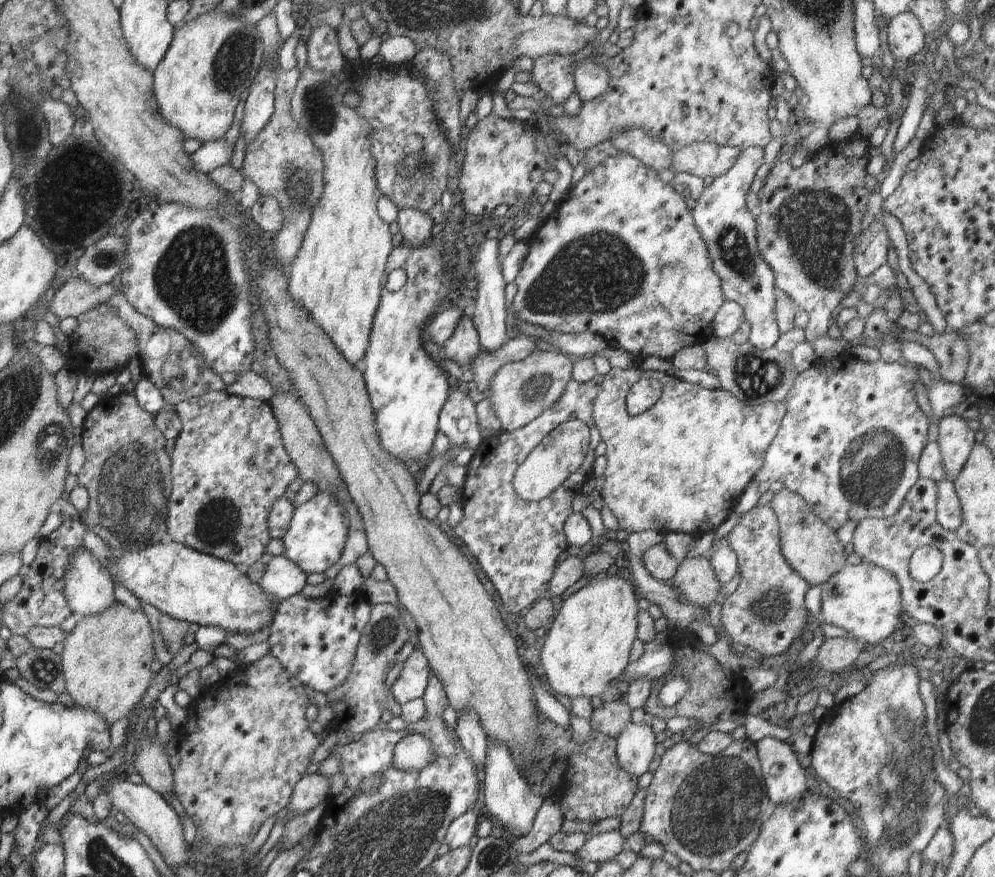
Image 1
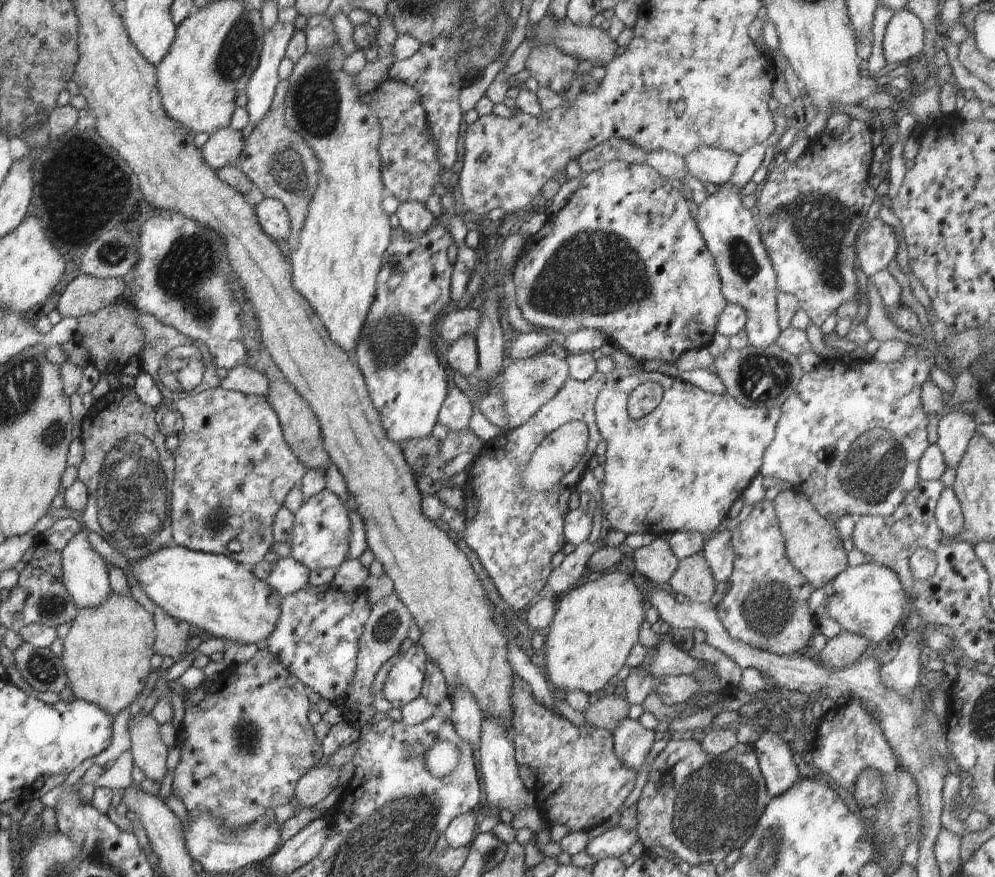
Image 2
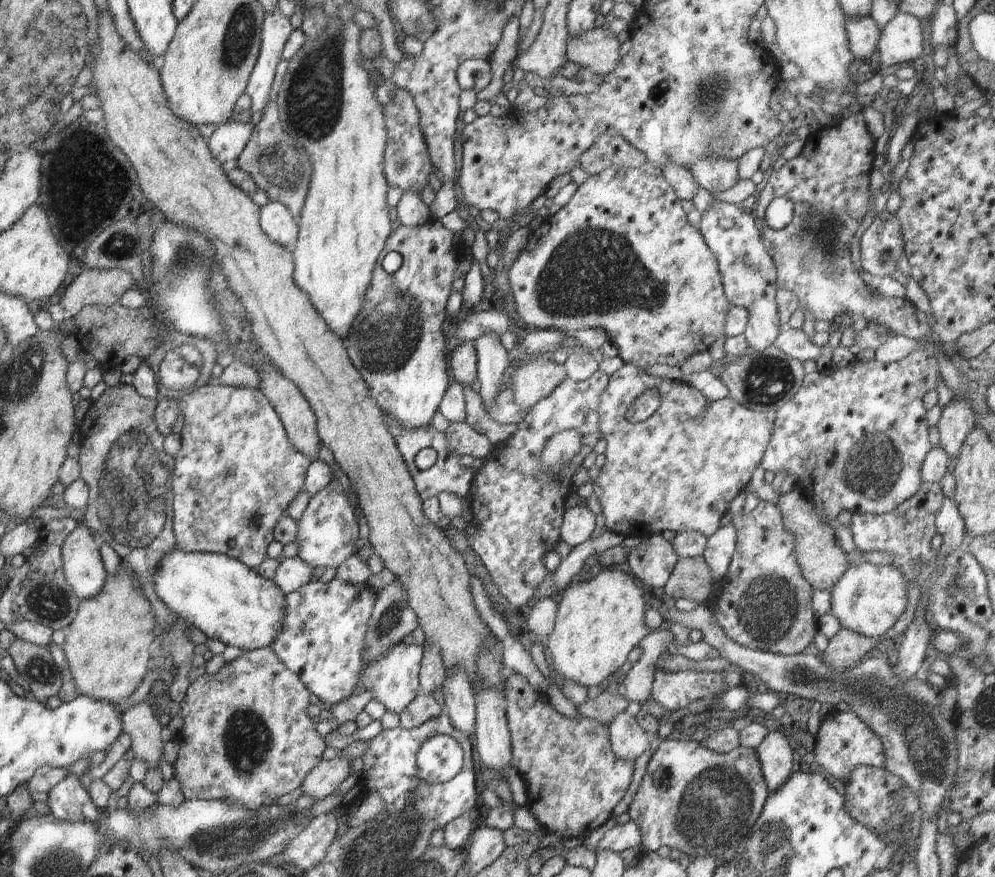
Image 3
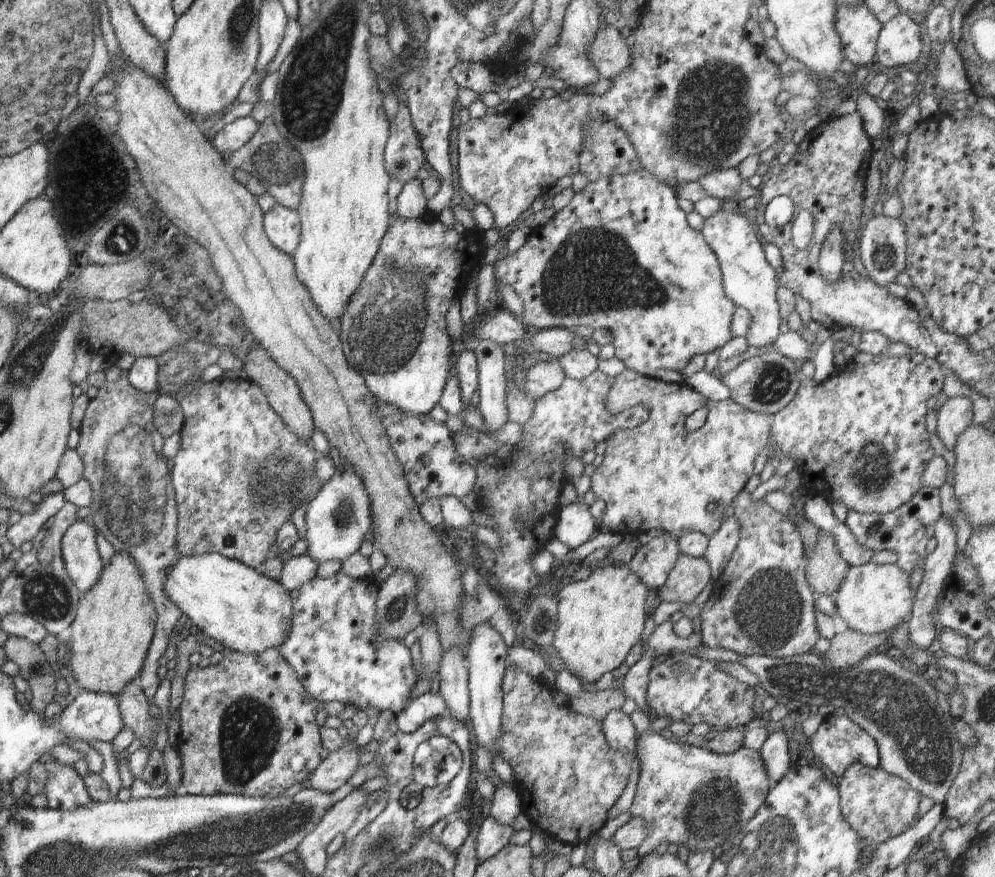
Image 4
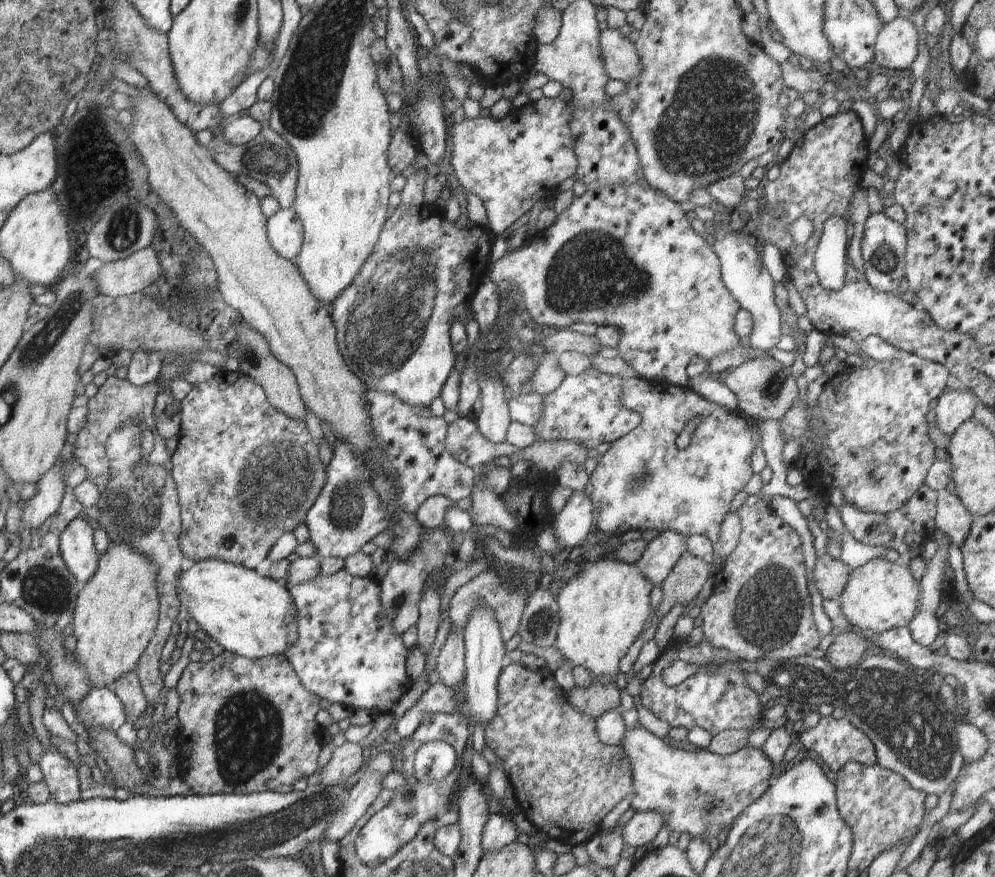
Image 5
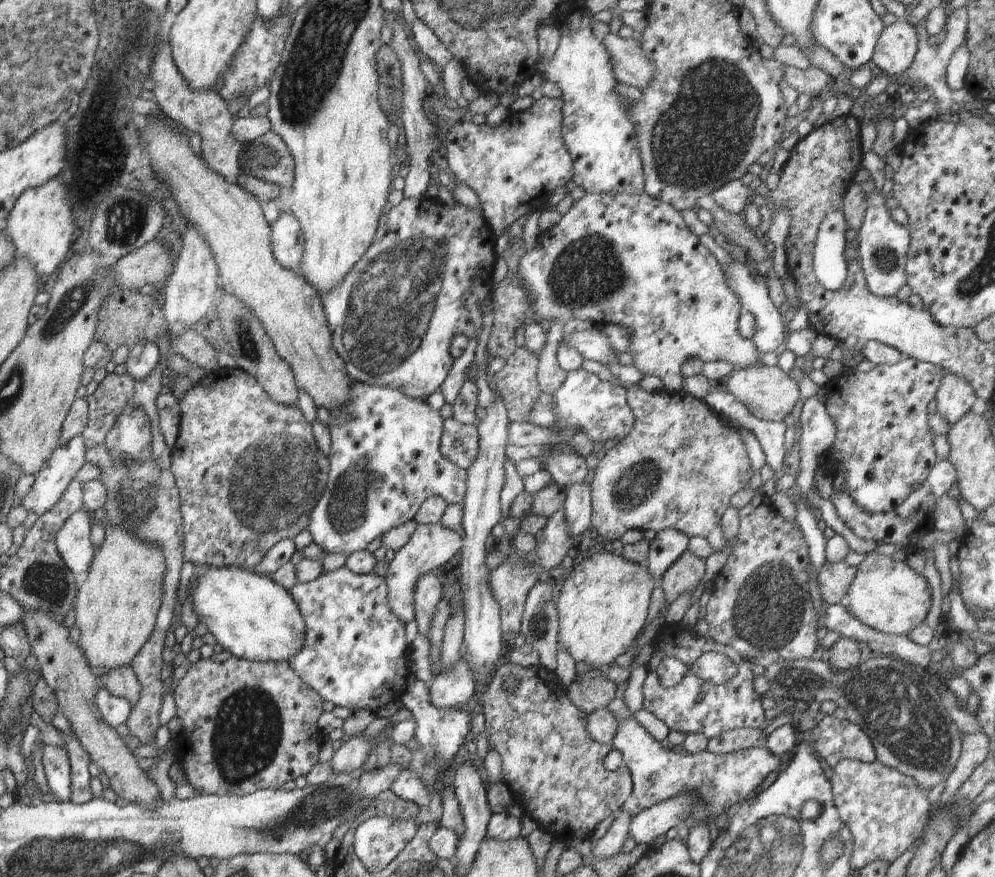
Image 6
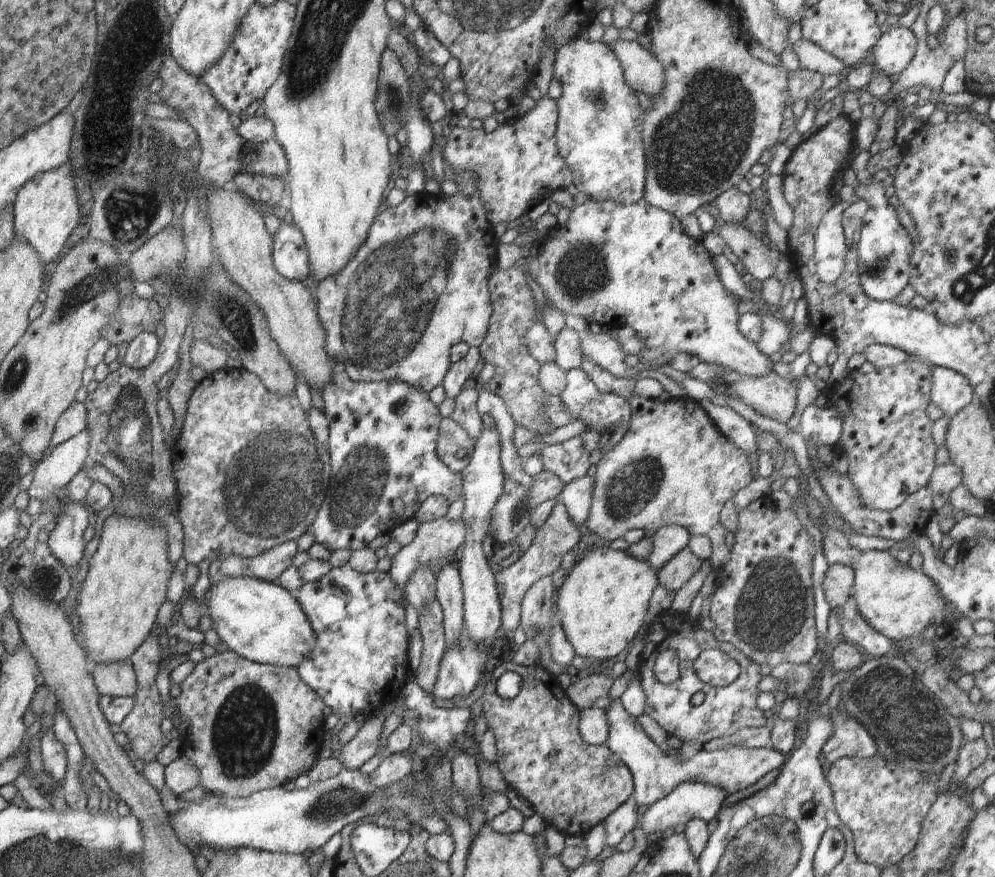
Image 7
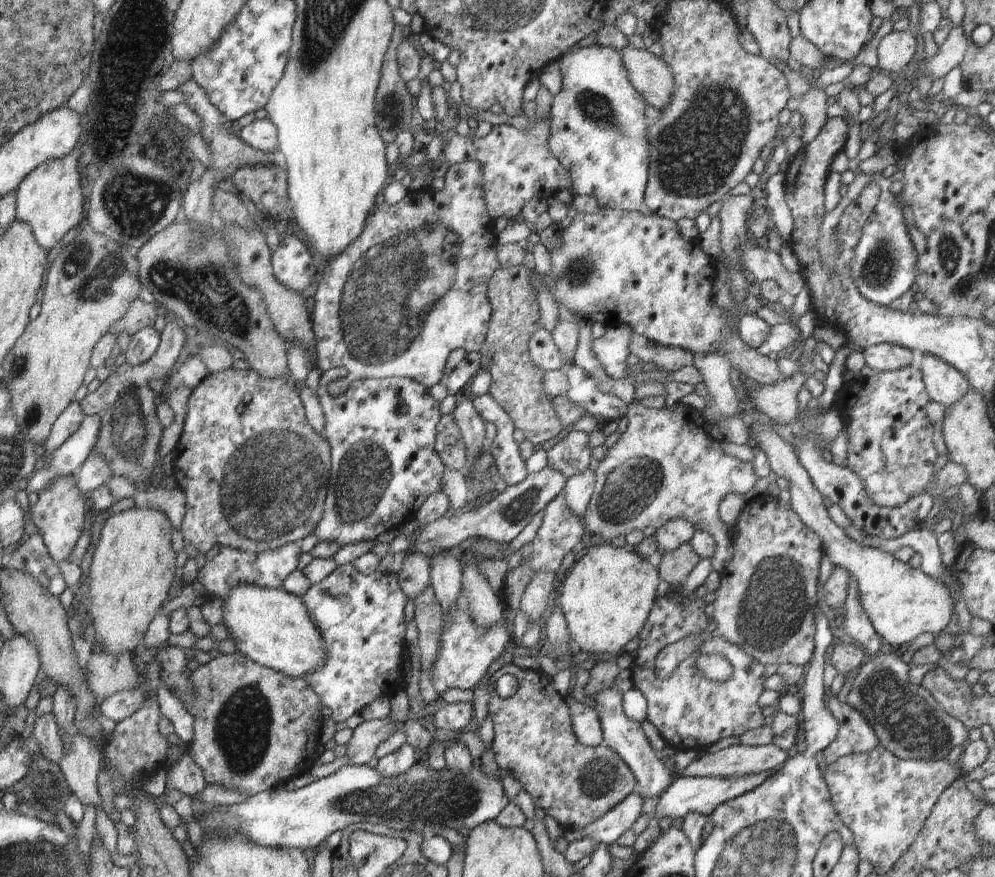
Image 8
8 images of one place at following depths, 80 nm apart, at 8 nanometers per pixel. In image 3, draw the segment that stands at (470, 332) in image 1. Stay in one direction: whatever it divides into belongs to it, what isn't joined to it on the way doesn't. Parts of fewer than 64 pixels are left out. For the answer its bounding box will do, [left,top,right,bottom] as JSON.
[447,342,477,387]

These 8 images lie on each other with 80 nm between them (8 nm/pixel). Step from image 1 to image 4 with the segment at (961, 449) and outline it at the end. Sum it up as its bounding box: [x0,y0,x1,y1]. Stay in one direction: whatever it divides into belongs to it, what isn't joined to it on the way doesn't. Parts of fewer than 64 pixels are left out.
[937,396,974,450]

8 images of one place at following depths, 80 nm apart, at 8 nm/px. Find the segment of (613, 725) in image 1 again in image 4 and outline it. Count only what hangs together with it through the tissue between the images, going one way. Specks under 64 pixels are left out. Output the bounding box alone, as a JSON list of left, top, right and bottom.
[569,684,624,722]

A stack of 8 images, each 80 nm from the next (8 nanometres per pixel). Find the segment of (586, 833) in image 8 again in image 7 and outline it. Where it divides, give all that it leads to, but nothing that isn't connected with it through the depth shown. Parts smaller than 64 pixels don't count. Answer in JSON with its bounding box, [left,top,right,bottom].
[601,802,638,847]

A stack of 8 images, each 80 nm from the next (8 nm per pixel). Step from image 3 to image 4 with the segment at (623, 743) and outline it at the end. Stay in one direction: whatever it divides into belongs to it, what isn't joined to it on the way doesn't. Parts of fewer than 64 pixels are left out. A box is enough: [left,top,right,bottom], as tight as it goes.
[601,710,639,754]

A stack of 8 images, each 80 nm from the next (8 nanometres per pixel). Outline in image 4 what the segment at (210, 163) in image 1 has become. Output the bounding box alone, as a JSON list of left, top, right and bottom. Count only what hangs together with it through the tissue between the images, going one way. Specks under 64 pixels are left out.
[212,117,258,156]

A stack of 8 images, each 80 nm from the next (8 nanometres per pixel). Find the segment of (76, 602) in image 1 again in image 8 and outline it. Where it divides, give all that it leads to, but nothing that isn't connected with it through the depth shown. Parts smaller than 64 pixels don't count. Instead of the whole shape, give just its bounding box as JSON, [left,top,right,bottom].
[30,476,89,563]

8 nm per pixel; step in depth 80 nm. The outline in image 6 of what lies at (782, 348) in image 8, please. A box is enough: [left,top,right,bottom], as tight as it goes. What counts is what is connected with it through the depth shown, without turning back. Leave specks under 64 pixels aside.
[725,257,788,353]

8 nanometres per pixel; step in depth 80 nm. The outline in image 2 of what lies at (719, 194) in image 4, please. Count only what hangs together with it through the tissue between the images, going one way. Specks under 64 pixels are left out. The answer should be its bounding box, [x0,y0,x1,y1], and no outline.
[683,147,739,184]

